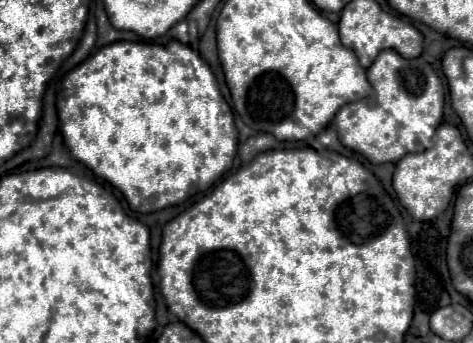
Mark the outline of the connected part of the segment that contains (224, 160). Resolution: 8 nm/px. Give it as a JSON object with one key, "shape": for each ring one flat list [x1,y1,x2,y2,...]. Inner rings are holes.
{"shape":[[173,40,165,46,151,44,151,42,113,42,109,46,99,48,85,62,81,62,75,70,71,70,65,76,61,90,57,94,57,114,59,114,59,122,61,122,63,142,69,148,71,156,75,160,83,162,87,168,91,168,99,178,113,184,127,198,131,210,137,210,137,212,139,212,139,208,143,208,143,204,147,204,147,208,155,208,155,210,175,206,175,204,185,202,189,196,211,188,223,176,223,172,231,168,235,152,237,152,237,128,233,122,233,112,231,112,229,104,223,100,209,64,201,58,199,52,195,52,193,48,189,48,177,40],[151,198,155,198,155,204,149,202]]}

